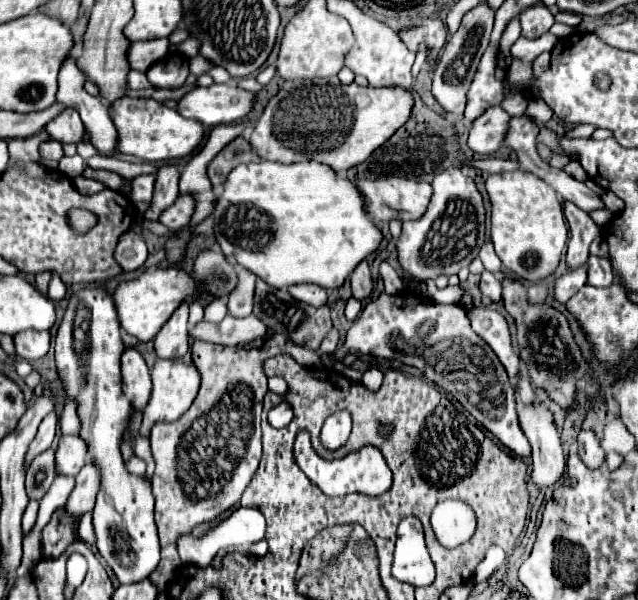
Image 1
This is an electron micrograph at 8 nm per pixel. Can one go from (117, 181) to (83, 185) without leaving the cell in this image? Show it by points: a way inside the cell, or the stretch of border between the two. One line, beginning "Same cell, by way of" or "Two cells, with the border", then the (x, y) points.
Two cells, with the border (82, 175), (85, 178), (97, 180), (104, 183), (107, 188)

